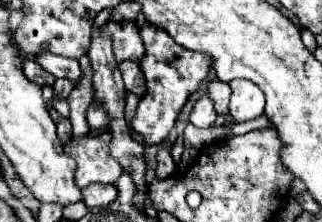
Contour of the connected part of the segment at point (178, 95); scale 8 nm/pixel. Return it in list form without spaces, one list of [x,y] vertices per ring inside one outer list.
[[[156,26],[142,28],[142,40],[146,46],[146,54],[140,60],[140,68],[146,76],[146,94],[140,98],[134,116],[134,130],[144,136],[146,144],[160,144],[174,128],[188,98],[206,80],[212,68],[212,56],[180,48],[170,36],[164,36],[164,32],[160,32],[160,28]]]

